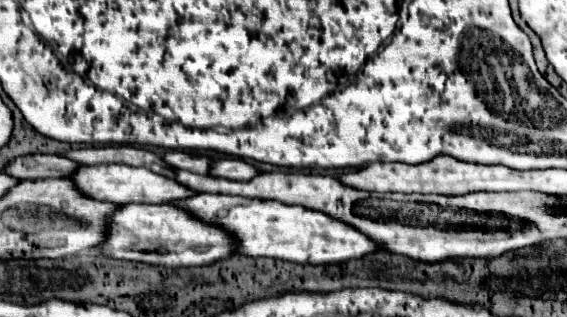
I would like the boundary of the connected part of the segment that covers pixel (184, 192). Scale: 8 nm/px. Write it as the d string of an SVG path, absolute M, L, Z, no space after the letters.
M86 166L86 170L78 170L78 174L72 176L78 182L78 190L86 190L92 198L104 200L104 202L116 202L116 204L168 204L176 200L186 200L196 196L198 192L172 180L164 178L162 174L154 174L146 168L134 168L134 166Z

